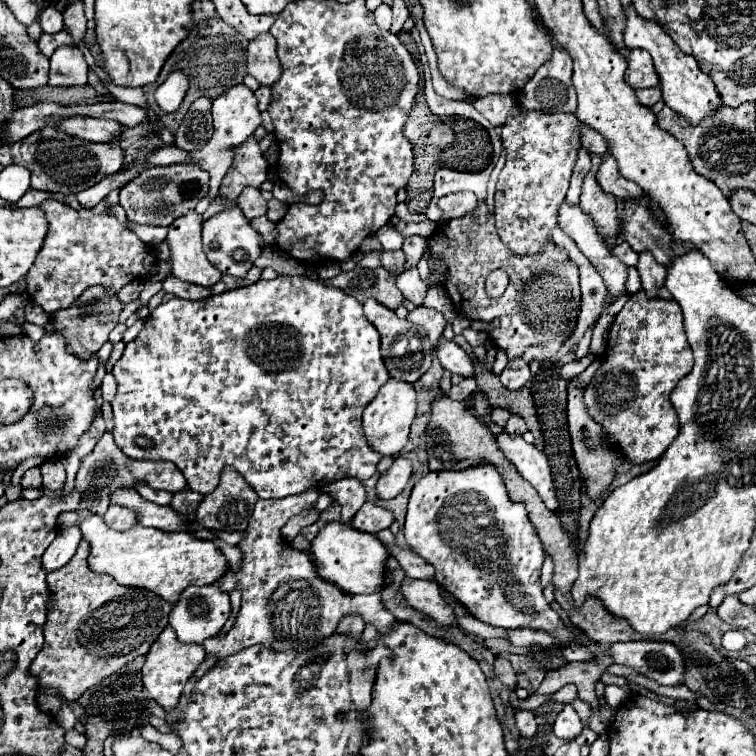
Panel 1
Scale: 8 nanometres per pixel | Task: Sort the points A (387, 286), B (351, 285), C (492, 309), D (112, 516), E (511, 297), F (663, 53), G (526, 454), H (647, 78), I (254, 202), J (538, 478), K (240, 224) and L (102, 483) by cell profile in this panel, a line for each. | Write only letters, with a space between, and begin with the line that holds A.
A B
C E
D
F
G J
H
I
K
L

